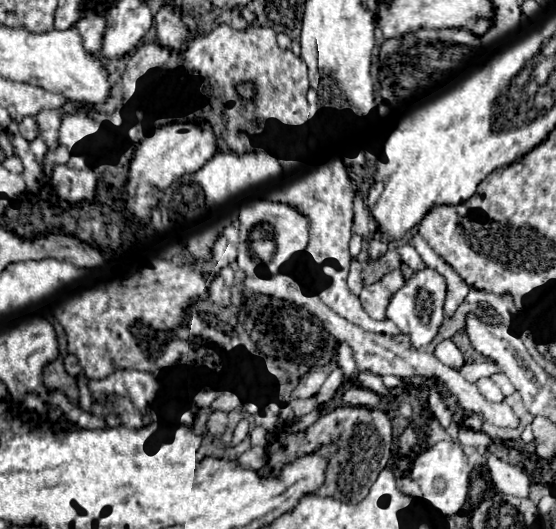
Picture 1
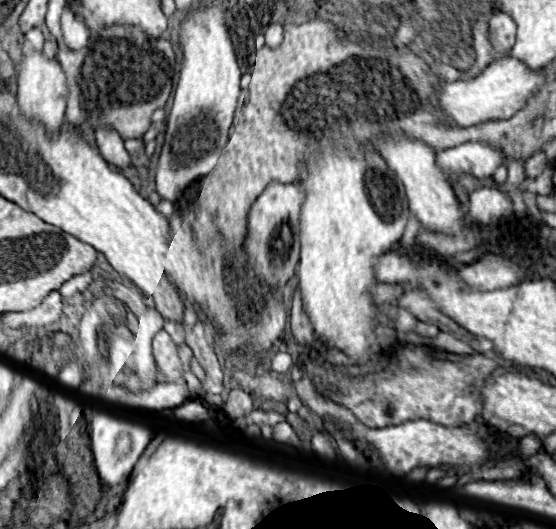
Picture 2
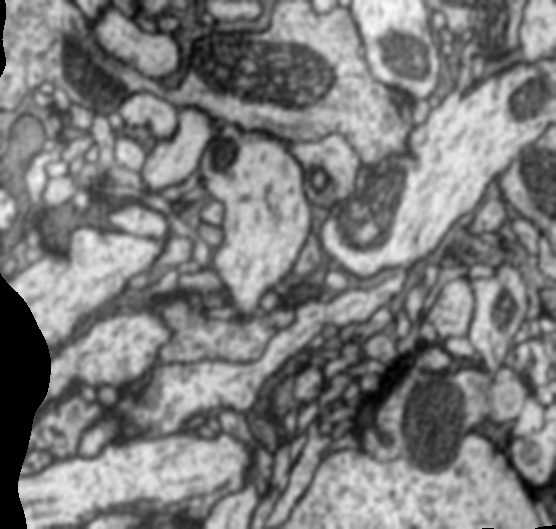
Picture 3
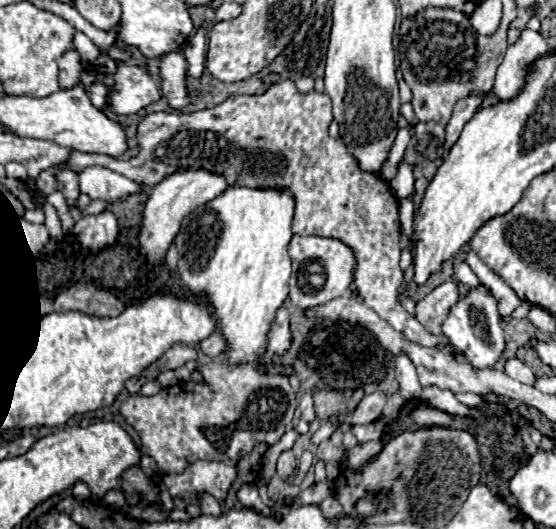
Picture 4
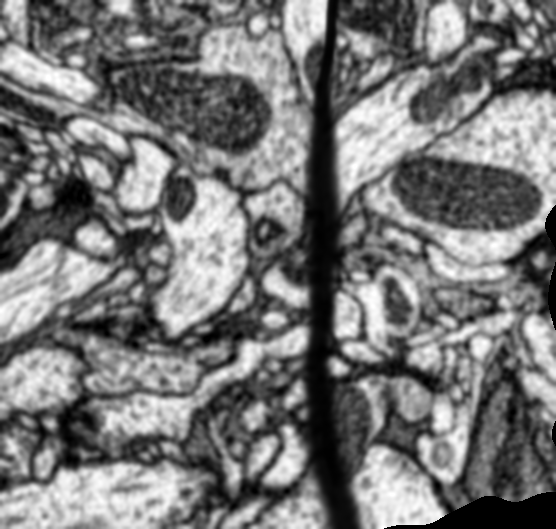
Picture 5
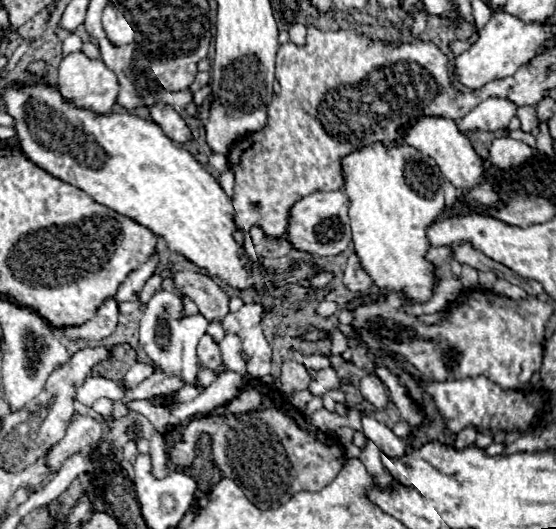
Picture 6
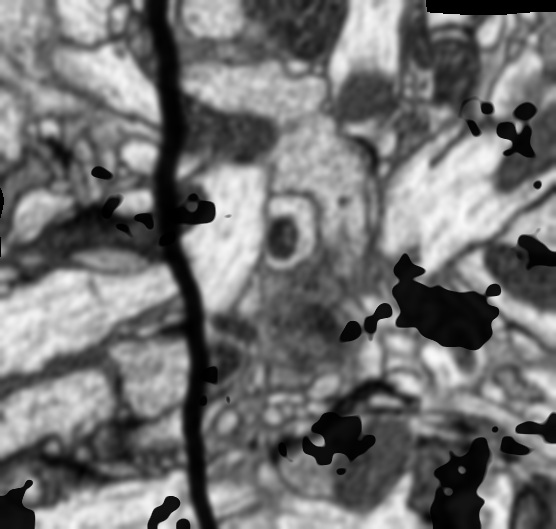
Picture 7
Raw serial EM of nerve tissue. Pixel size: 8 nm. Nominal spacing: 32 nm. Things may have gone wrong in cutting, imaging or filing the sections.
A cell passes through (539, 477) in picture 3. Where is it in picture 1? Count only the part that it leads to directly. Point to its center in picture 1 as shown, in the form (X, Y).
(442, 472)

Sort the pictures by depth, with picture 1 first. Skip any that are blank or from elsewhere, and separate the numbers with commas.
1, 4, 7, 6, 2, 5, 3

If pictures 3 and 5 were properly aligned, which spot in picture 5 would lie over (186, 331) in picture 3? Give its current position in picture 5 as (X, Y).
(109, 363)

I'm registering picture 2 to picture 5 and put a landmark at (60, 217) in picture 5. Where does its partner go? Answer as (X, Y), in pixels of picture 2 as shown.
(534, 262)

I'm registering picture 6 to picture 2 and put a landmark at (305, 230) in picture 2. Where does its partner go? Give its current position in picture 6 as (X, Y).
(357, 222)

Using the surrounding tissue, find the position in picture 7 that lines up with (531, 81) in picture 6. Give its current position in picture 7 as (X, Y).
(97, 119)

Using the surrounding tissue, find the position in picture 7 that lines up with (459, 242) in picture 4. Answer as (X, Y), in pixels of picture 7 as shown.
(437, 259)

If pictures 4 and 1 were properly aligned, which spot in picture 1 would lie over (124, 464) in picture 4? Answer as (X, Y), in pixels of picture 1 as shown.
(46, 361)

